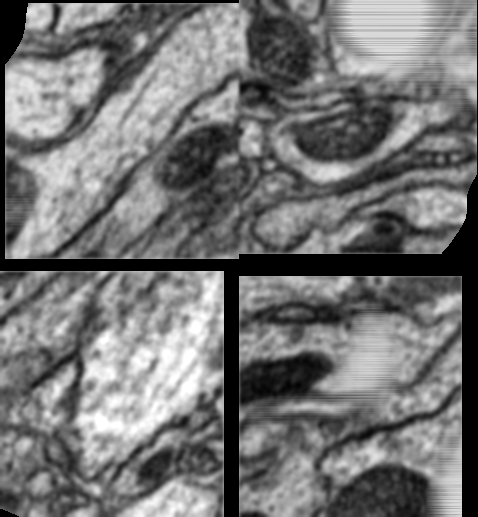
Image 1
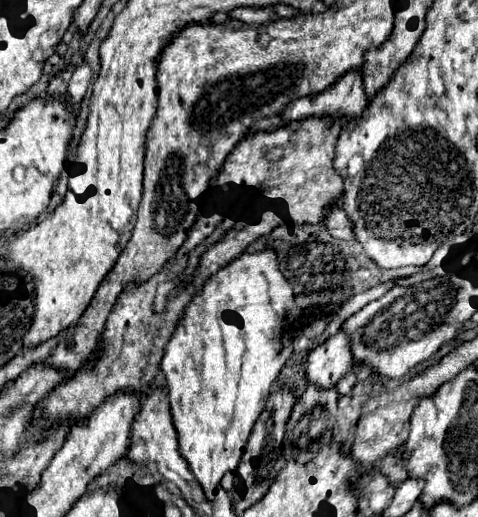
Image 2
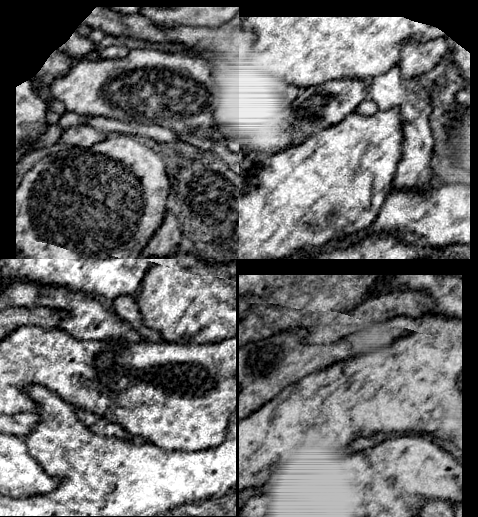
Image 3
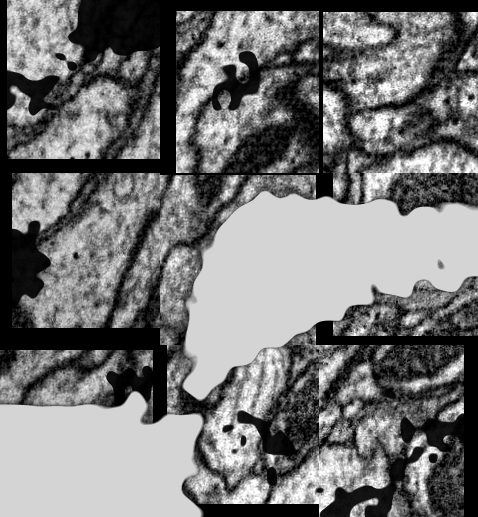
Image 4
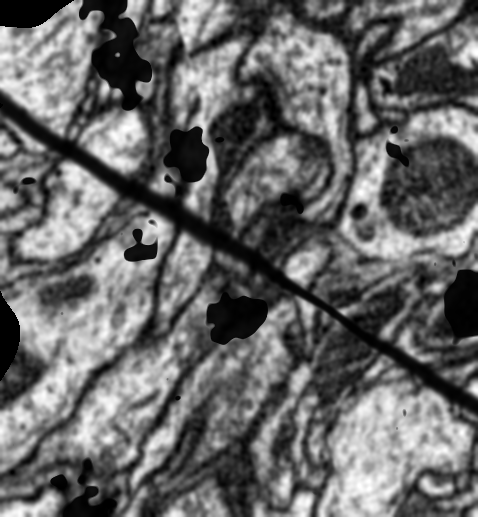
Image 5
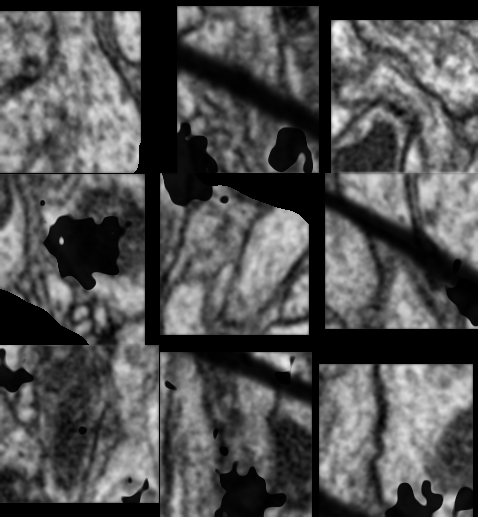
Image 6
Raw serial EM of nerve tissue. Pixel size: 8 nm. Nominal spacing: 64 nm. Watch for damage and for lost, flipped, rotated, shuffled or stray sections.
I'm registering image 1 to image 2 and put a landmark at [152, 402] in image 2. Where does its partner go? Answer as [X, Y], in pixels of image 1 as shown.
[61, 375]

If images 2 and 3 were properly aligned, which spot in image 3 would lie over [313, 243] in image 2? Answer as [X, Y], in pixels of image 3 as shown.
[195, 220]

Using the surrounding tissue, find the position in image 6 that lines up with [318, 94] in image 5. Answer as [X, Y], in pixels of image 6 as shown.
[437, 55]

